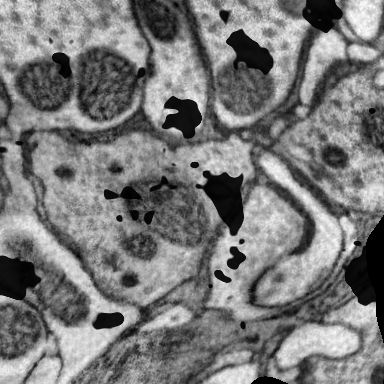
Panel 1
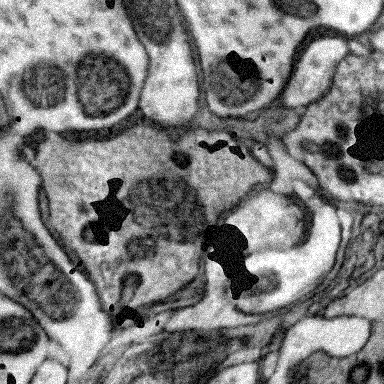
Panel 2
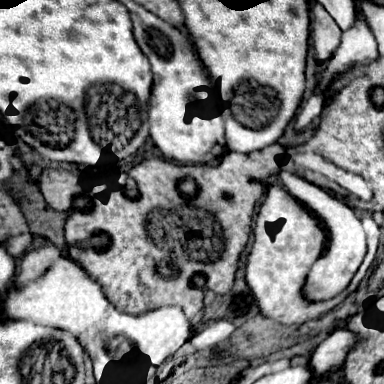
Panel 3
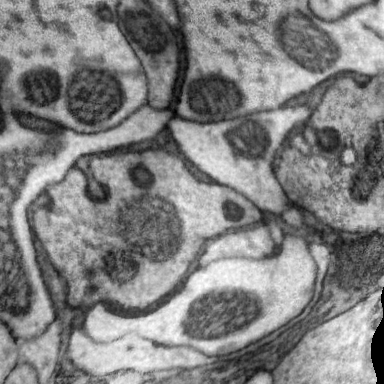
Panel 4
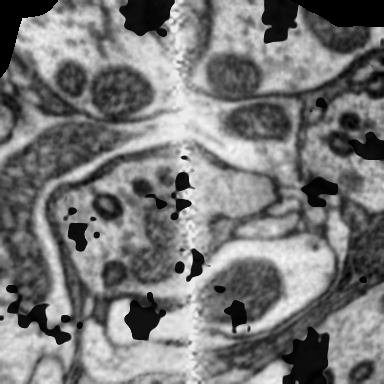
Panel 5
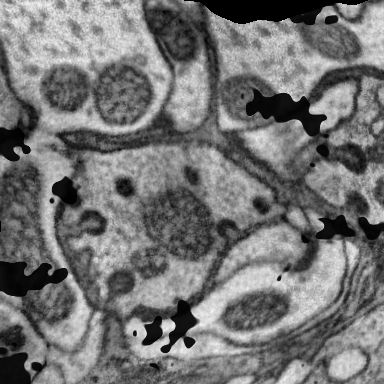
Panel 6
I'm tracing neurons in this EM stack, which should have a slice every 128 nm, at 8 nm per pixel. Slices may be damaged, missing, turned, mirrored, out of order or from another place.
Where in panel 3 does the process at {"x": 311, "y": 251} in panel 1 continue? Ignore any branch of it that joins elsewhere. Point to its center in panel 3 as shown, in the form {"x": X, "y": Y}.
{"x": 332, "y": 273}

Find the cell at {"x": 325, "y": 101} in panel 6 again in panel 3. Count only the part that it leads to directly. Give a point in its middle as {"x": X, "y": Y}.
{"x": 327, "y": 34}

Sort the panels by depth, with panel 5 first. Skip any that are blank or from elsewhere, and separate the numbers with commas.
5, 4, 6, 2, 1, 3

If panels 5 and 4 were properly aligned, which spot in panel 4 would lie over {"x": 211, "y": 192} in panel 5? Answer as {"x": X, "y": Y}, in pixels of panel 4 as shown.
{"x": 190, "y": 211}

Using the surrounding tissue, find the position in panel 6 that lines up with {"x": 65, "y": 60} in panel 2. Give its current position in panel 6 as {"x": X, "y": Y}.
{"x": 84, "y": 72}

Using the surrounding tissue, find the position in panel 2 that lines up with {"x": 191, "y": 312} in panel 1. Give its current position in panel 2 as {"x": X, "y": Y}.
{"x": 194, "y": 312}

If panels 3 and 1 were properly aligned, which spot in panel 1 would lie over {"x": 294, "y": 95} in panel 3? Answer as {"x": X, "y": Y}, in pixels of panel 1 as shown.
{"x": 286, "y": 86}

